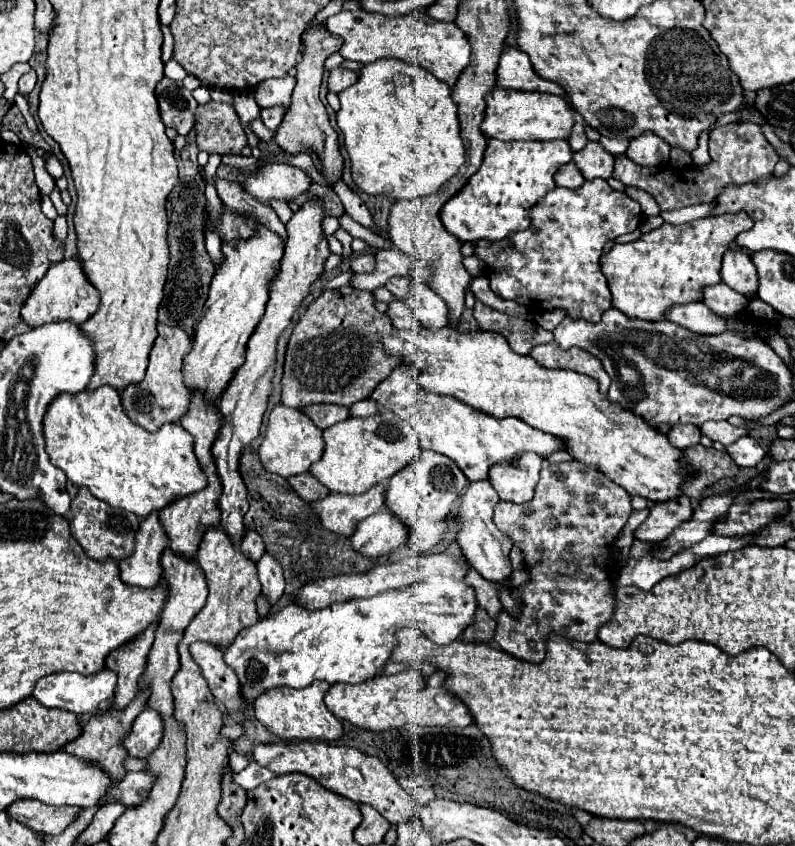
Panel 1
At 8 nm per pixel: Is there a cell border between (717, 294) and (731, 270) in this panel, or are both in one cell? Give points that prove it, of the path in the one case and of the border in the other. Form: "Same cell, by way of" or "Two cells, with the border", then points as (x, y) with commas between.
Two cells, with the border (721, 282), (726, 283), (728, 287), (731, 287), (734, 291), (741, 293), (750, 300)

